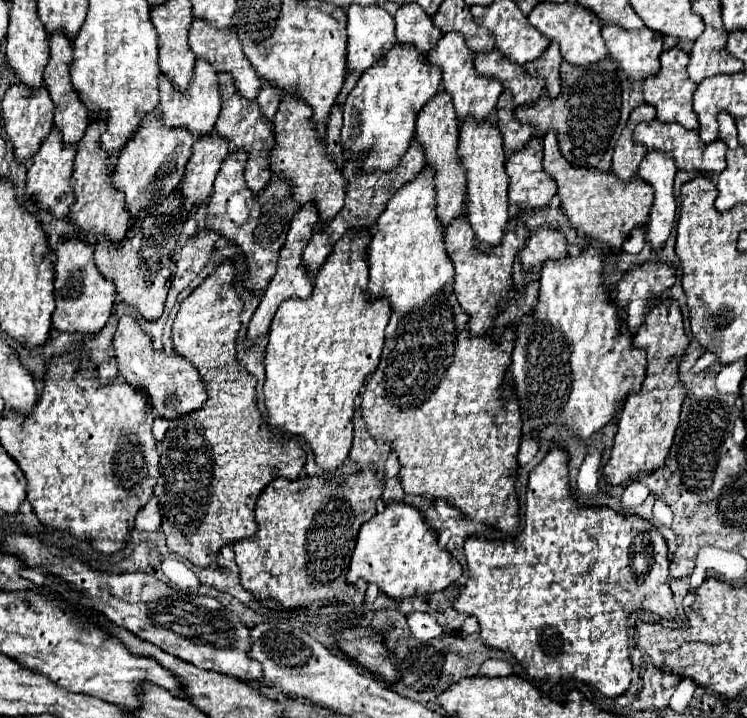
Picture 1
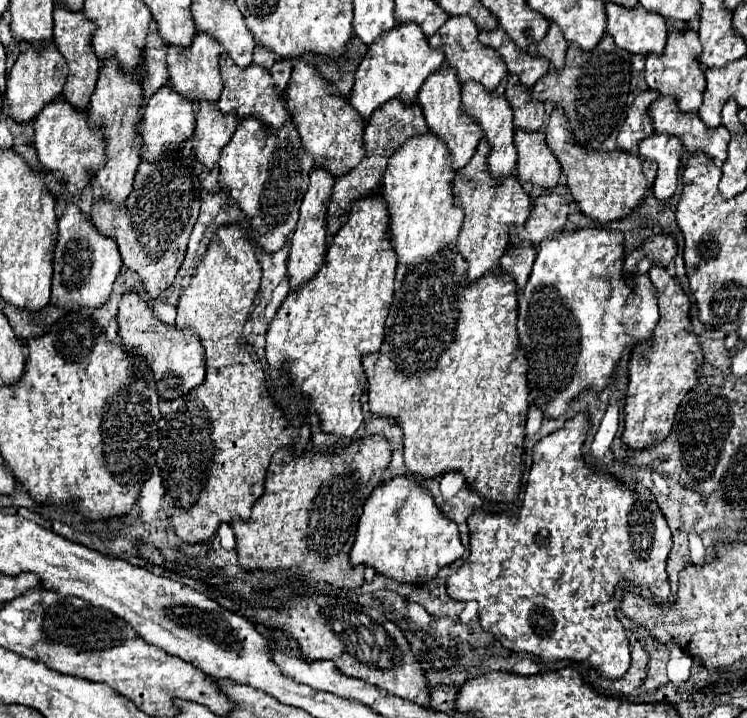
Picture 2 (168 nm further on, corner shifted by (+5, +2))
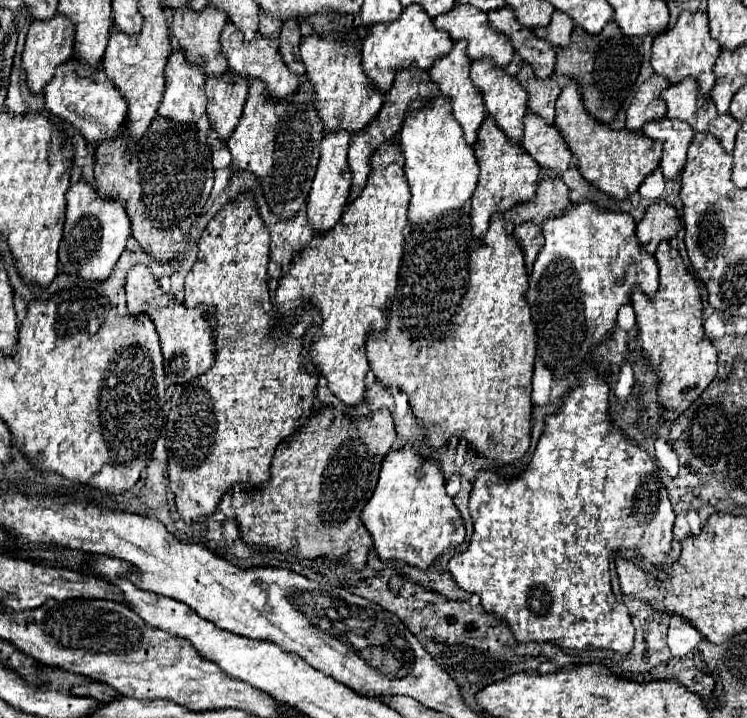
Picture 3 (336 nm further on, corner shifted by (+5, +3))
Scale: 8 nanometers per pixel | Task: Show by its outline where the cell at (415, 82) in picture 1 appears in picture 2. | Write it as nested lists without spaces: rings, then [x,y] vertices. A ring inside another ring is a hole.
[[[415,24],[395,26],[393,30],[381,34],[381,38],[373,42],[373,46],[369,46],[367,56],[357,68],[349,102],[357,110],[357,114],[363,118],[369,118],[373,110],[377,110],[379,106],[383,106],[393,98],[409,106],[417,100],[419,88],[427,80],[427,76],[437,72],[437,68],[441,68],[443,62],[445,62],[445,56],[441,54],[441,50],[429,48],[421,28],[417,28]]]

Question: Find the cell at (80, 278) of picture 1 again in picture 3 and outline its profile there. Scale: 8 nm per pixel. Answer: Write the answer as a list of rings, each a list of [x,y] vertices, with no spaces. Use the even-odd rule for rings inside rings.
[[[79,179],[67,191],[67,221],[59,247],[61,271],[93,281],[107,279],[123,253],[129,235],[131,221],[125,213],[125,201],[101,197],[93,185],[89,185],[85,179]]]

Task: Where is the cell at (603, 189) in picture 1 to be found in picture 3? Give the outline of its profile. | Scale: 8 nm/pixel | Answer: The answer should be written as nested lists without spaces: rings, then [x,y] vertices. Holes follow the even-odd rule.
[[[571,79],[569,85],[561,91],[555,111],[557,111],[555,127],[561,129],[569,149],[573,151],[575,165],[581,169],[581,175],[589,183],[597,183],[597,187],[603,193],[615,199],[627,199],[631,193],[639,189],[643,179],[659,167],[663,153],[661,141],[653,141],[645,137],[641,131],[629,131],[629,129],[615,131],[607,125],[597,123],[597,119],[589,117],[589,111],[583,105],[583,97],[577,81]]]

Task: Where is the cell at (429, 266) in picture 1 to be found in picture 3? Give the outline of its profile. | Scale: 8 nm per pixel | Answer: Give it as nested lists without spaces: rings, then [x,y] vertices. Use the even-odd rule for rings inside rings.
[[[437,95],[429,109],[417,109],[413,101],[413,113],[405,117],[405,125],[399,133],[399,145],[405,155],[405,177],[411,187],[409,221],[413,227],[425,225],[439,215],[461,209],[473,195],[479,175],[479,165],[473,147],[463,139],[463,129],[449,113],[449,101]]]

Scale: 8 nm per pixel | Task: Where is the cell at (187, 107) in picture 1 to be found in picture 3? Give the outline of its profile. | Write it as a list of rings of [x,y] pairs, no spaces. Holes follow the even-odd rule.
[[[207,5],[201,13],[189,13],[189,9],[177,9],[171,23],[171,33],[177,37],[179,45],[187,51],[187,59],[191,63],[201,63],[207,75],[225,75],[227,65],[221,57],[221,29],[227,23],[225,11]]]

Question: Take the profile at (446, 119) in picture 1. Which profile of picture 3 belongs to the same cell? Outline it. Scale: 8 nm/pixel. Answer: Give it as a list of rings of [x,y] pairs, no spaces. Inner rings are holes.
[[[457,41],[457,43],[453,45],[453,49],[451,49],[447,55],[439,57],[439,59],[433,63],[433,67],[429,69],[429,75],[431,75],[431,79],[439,85],[441,93],[447,95],[447,97],[451,97],[453,115],[457,117],[457,121],[461,123],[461,127],[463,127],[463,131],[465,131],[465,141],[467,141],[469,145],[475,145],[475,141],[477,141],[477,131],[479,131],[479,127],[481,127],[481,123],[483,123],[483,117],[485,117],[485,101],[483,101],[483,97],[481,97],[481,91],[473,85],[473,81],[471,81],[471,77],[469,77],[469,69],[471,69],[471,61],[469,61],[469,57],[467,57],[467,53],[465,53],[465,41]]]

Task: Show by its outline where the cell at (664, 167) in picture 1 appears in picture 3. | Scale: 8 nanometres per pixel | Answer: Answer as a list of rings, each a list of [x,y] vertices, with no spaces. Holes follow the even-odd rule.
[[[663,117],[661,121],[649,121],[649,125],[643,125],[643,133],[651,139],[663,141],[663,159],[661,159],[661,171],[665,179],[675,179],[687,161],[687,149],[693,139],[693,129],[689,123],[683,121],[669,121]]]

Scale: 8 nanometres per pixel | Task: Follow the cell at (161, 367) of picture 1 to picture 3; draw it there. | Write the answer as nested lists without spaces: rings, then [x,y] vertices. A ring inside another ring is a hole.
[[[141,263],[133,265],[129,269],[125,291],[127,291],[129,313],[135,315],[137,309],[145,311],[157,327],[157,333],[161,337],[163,357],[165,357],[165,373],[169,373],[169,381],[185,383],[185,381],[205,373],[213,365],[213,361],[215,361],[213,323],[211,323],[209,313],[201,305],[187,307],[183,303],[177,303],[175,297],[161,291],[153,271]]]

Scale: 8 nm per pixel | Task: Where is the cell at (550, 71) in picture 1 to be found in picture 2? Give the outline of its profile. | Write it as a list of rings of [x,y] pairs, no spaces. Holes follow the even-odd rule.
[[[553,24],[547,32],[547,36],[535,46],[535,52],[545,56],[549,60],[549,68],[551,70],[561,70],[563,66],[563,58],[565,58],[565,50],[567,50],[567,42],[561,34],[561,30]]]

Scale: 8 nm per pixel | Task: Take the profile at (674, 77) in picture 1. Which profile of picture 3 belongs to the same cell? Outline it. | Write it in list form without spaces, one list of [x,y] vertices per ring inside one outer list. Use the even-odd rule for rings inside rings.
[[[683,11],[675,27],[655,37],[653,51],[651,51],[651,65],[655,73],[665,75],[671,83],[679,83],[685,77],[693,77],[699,81],[701,93],[709,93],[715,83],[713,65],[719,53],[721,53],[721,47],[717,45],[717,41],[713,41],[713,37],[709,37],[707,13],[705,11]]]

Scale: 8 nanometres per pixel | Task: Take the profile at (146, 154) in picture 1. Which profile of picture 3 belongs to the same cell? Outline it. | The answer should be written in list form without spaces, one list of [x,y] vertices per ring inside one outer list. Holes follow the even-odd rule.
[[[175,49],[165,69],[165,93],[159,105],[159,115],[177,123],[195,123],[207,105],[205,73],[197,65],[185,61],[185,53]]]

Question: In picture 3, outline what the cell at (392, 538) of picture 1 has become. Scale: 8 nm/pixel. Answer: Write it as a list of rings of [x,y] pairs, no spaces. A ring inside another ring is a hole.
[[[413,445],[387,453],[381,465],[379,483],[363,509],[361,519],[373,537],[373,547],[381,561],[407,561],[419,569],[427,569],[443,551],[461,545],[465,539],[463,519],[445,491],[441,465],[419,455]]]

